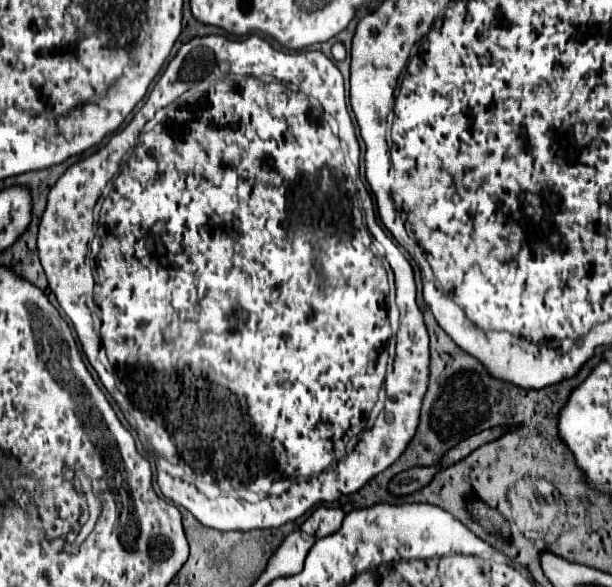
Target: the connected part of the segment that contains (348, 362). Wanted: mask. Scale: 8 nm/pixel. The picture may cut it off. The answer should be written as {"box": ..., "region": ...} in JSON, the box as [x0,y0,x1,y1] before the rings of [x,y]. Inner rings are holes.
{"box":[38,35,430,531],"region":[[[224,35],[194,37],[192,41],[184,43],[180,47],[180,51],[176,53],[176,57],[168,63],[166,71],[162,73],[162,77],[154,85],[144,107],[146,109],[140,109],[134,115],[134,119],[122,131],[112,135],[112,139],[106,145],[100,147],[91,156],[72,165],[50,189],[48,205],[42,213],[40,231],[38,231],[40,261],[42,261],[50,289],[54,291],[60,309],[64,315],[69,317],[69,321],[74,326],[82,352],[97,372],[100,381],[112,395],[112,399],[118,403],[120,411],[124,411],[124,417],[132,415],[132,413],[148,413],[146,417],[148,417],[150,425],[154,429],[158,429],[158,441],[150,439],[148,433],[144,433],[144,437],[142,437],[144,443],[148,443],[152,447],[152,453],[156,453],[152,457],[154,459],[172,459],[172,453],[184,453],[186,467],[172,469],[172,465],[168,463],[166,473],[158,473],[158,477],[156,477],[158,487],[164,493],[164,497],[170,499],[172,503],[188,509],[202,525],[218,529],[218,531],[250,531],[250,529],[282,527],[284,523],[302,517],[316,503],[332,503],[344,495],[356,493],[372,477],[376,477],[386,467],[390,467],[402,455],[406,445],[412,441],[412,437],[418,429],[422,397],[426,395],[426,389],[428,389],[428,369],[430,369],[430,365],[428,365],[430,363],[428,331],[426,331],[426,325],[422,319],[422,311],[416,305],[414,271],[412,271],[412,265],[408,263],[406,255],[400,251],[400,247],[376,223],[372,197],[364,183],[359,180],[360,145],[356,141],[354,125],[350,121],[346,101],[344,101],[344,79],[342,73],[338,71],[338,67],[334,65],[334,61],[328,59],[322,51],[306,51],[306,53],[286,55],[282,51],[276,51],[266,39],[262,39],[258,35],[250,35],[246,39],[228,39]],[[154,117],[156,117],[156,125],[150,131],[144,131],[146,123],[152,121]],[[146,135],[150,135],[150,165],[122,165],[126,155],[130,151],[134,151],[136,143]],[[314,165],[318,165],[318,169],[321,169],[318,177],[321,177],[322,181],[318,181],[318,177],[314,177]],[[112,177],[114,177],[114,181],[112,181],[114,187],[102,203],[100,219],[98,219],[100,231],[94,237],[94,205],[96,205],[98,197],[102,195],[106,183]],[[358,198],[362,210],[364,207],[365,222],[368,221],[367,229],[366,225],[362,223],[362,215],[358,211]],[[389,311],[397,311],[397,316],[400,316],[400,329],[396,335],[394,371],[390,375],[386,375],[386,359],[382,359],[382,363],[380,363],[380,357],[386,347],[386,341],[392,335],[390,319],[388,319]],[[98,319],[100,319],[102,342],[98,334],[98,327],[94,328],[95,324],[99,323]],[[382,385],[386,389],[386,403],[384,403],[384,411],[380,415],[380,421],[376,421],[374,427],[364,433],[362,441],[348,455],[346,453],[348,443],[354,437],[358,437],[358,433],[362,433],[366,429],[368,413],[374,409]],[[256,477],[258,477],[258,481],[262,481],[262,487],[266,487],[266,491],[272,491],[272,493],[282,491],[286,487],[286,481],[290,481],[292,485],[282,495],[258,499],[258,497],[254,497],[254,493],[250,493],[252,485],[256,483]]]}

